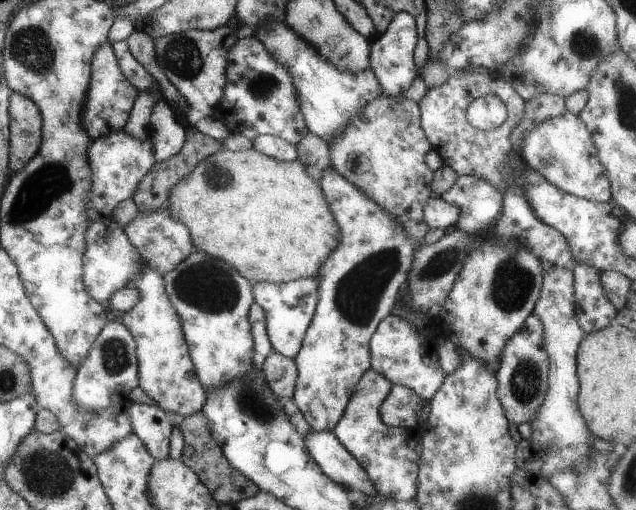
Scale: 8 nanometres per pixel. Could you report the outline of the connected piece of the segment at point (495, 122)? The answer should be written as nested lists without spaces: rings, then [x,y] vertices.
[[[496,94],[476,98],[466,110],[467,122],[479,130],[498,127],[507,116],[507,105]]]

